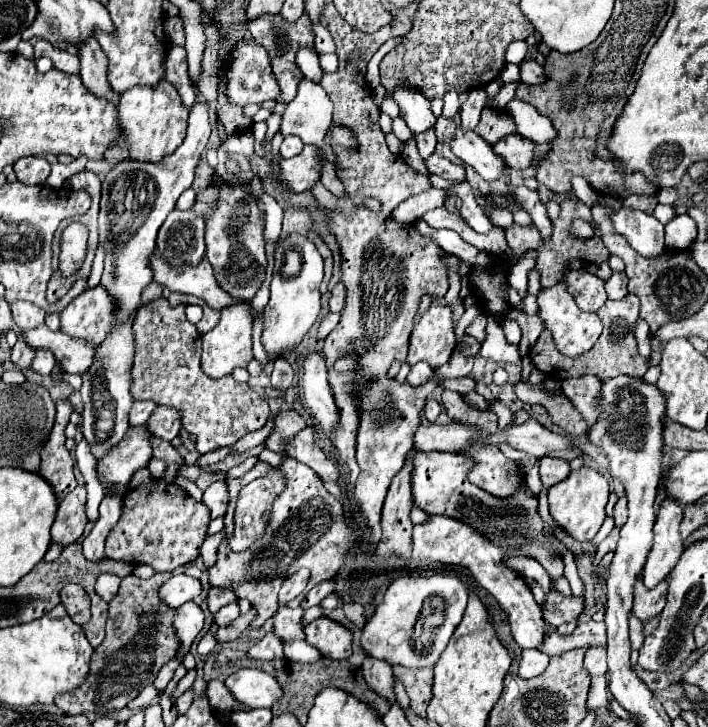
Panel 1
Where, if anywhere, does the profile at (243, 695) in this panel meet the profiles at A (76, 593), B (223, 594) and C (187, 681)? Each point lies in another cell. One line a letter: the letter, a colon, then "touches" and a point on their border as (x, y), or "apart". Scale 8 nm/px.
A: apart
B: apart
C: apart

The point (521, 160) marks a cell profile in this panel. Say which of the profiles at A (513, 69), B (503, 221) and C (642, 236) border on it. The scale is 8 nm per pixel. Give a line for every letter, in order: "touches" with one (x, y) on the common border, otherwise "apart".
A: apart
B: apart
C: apart

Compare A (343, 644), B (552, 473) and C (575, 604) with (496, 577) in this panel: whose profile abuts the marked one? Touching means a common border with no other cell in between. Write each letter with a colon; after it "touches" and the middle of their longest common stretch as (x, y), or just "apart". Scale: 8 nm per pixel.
A: apart
B: apart
C: touches (541, 613)

